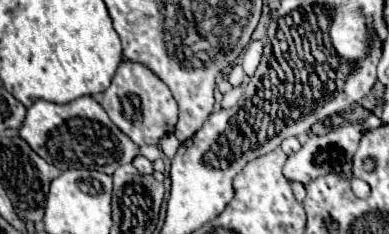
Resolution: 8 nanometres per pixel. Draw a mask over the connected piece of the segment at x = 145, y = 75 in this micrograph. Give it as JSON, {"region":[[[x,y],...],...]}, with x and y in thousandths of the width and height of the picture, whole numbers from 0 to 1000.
{"region":[[[339,256],[308,265],[283,376],[267,385],[262,402],[262,453],[278,479],[283,513],[355,624],[375,624],[375,615],[401,624],[416,581],[447,564],[458,513],[452,504],[458,453],[432,368],[422,368],[422,350],[401,333],[401,316],[380,299],[380,282]]]}

